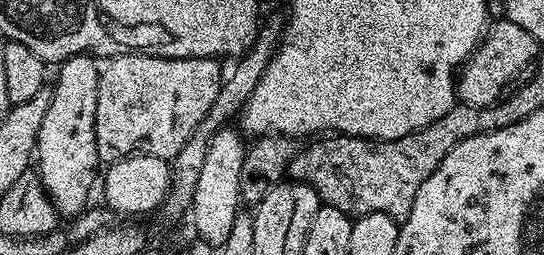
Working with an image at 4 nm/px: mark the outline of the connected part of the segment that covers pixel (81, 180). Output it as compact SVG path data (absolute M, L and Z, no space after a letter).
M74 55L62 62L57 71L58 84L52 87L48 113L44 113L44 121L40 121L36 170L59 216L77 217L91 202L90 190L96 187L94 170L100 166L94 132L100 63L93 55Z

